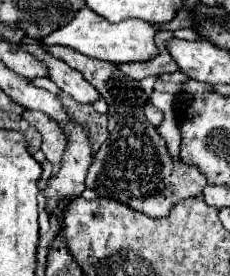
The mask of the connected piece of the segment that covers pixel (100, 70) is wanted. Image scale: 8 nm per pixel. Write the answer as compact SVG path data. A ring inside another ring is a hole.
M42 43L42 47L52 57L66 61L66 65L80 71L86 81L94 83L94 87L98 87L100 95L110 107L108 113L116 119L114 131L102 143L88 169L86 185L90 189L94 189L100 197L116 199L150 217L162 217L166 215L166 211L170 211L174 203L202 193L202 189L206 187L206 177L198 171L198 167L172 159L166 141L160 137L158 129L144 117L144 105L148 103L148 95L136 79L126 77L116 63L86 57L70 47L46 43Z

